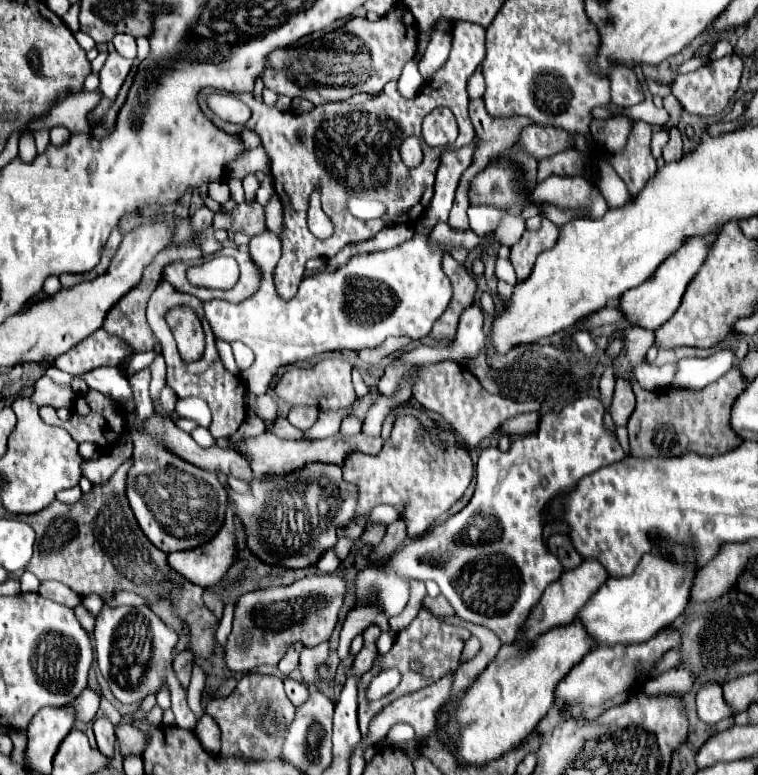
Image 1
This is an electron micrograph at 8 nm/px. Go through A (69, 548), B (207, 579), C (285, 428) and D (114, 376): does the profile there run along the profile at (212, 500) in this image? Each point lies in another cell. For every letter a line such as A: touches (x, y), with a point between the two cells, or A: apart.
A: touches (134, 514)
B: touches (205, 541)
C: apart
D: touches (132, 394)

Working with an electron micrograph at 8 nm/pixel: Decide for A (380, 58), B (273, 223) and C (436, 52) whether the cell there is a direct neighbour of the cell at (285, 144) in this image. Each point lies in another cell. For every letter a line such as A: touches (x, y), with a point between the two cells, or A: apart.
A: touches (348, 97)
B: touches (282, 211)
C: touches (447, 57)

